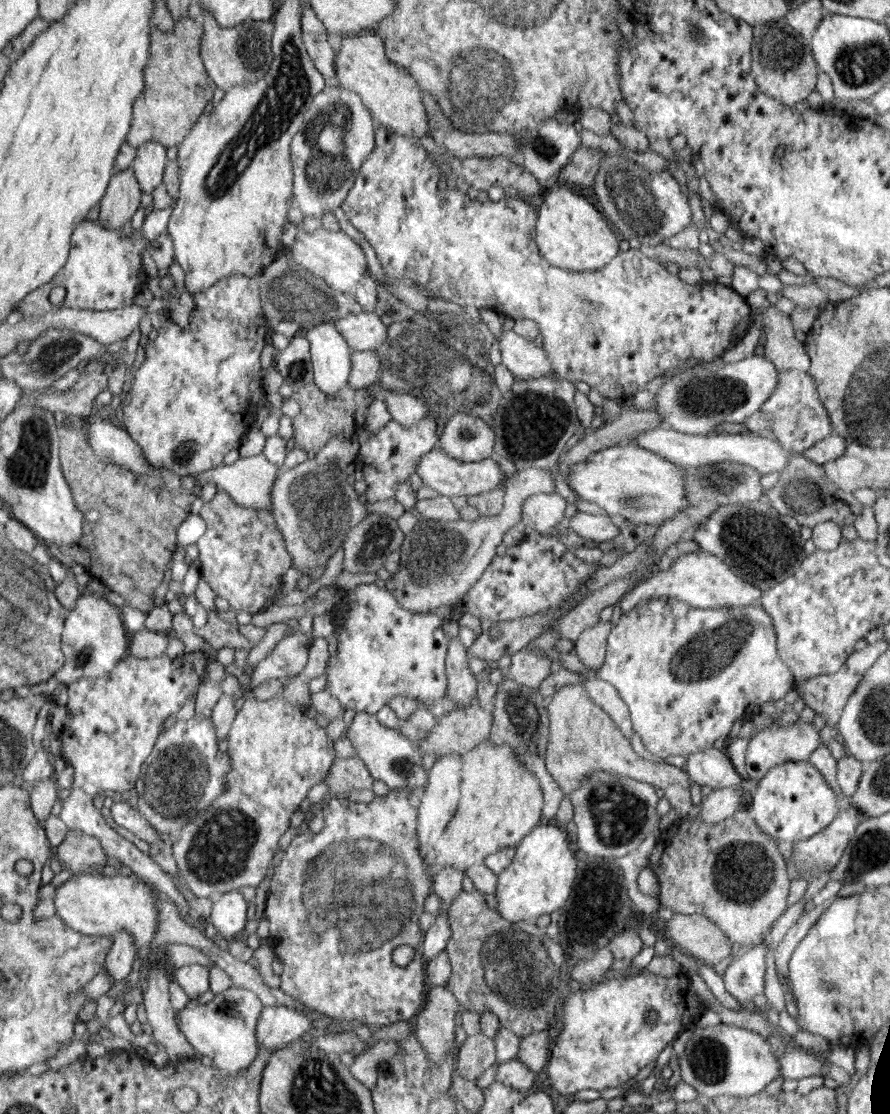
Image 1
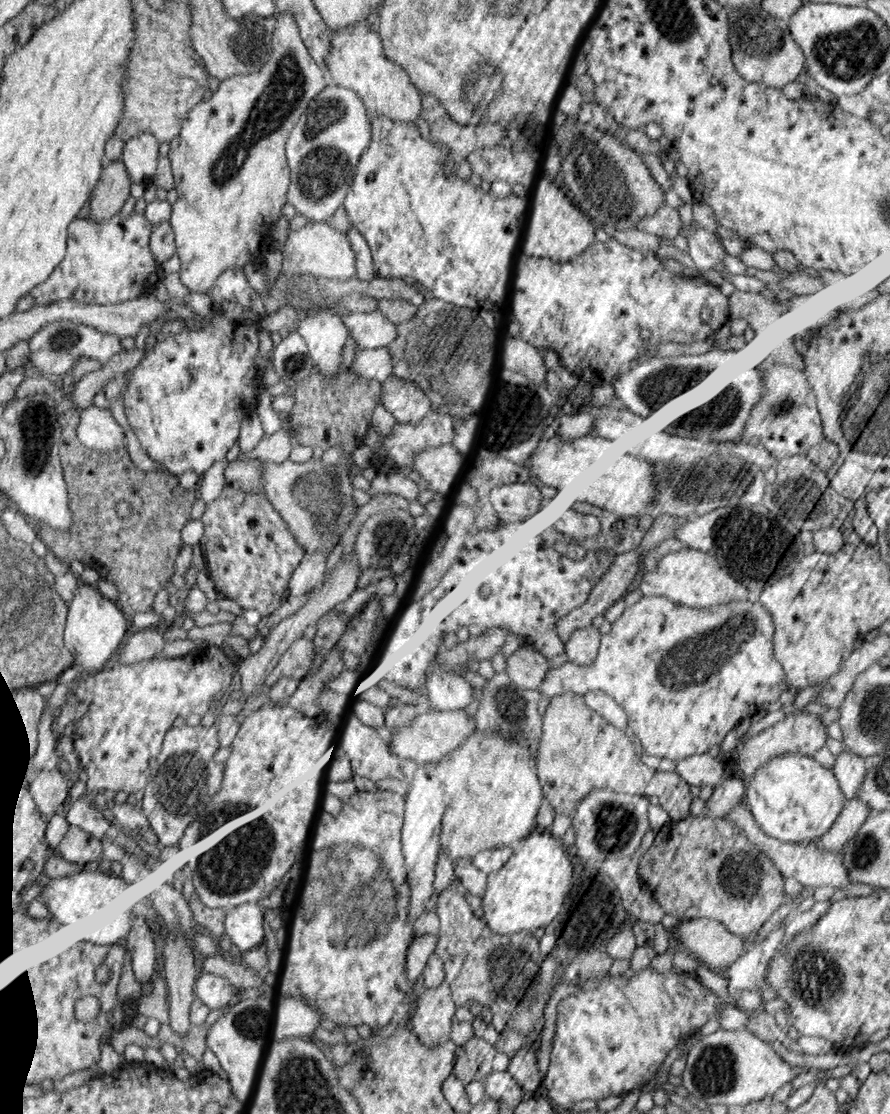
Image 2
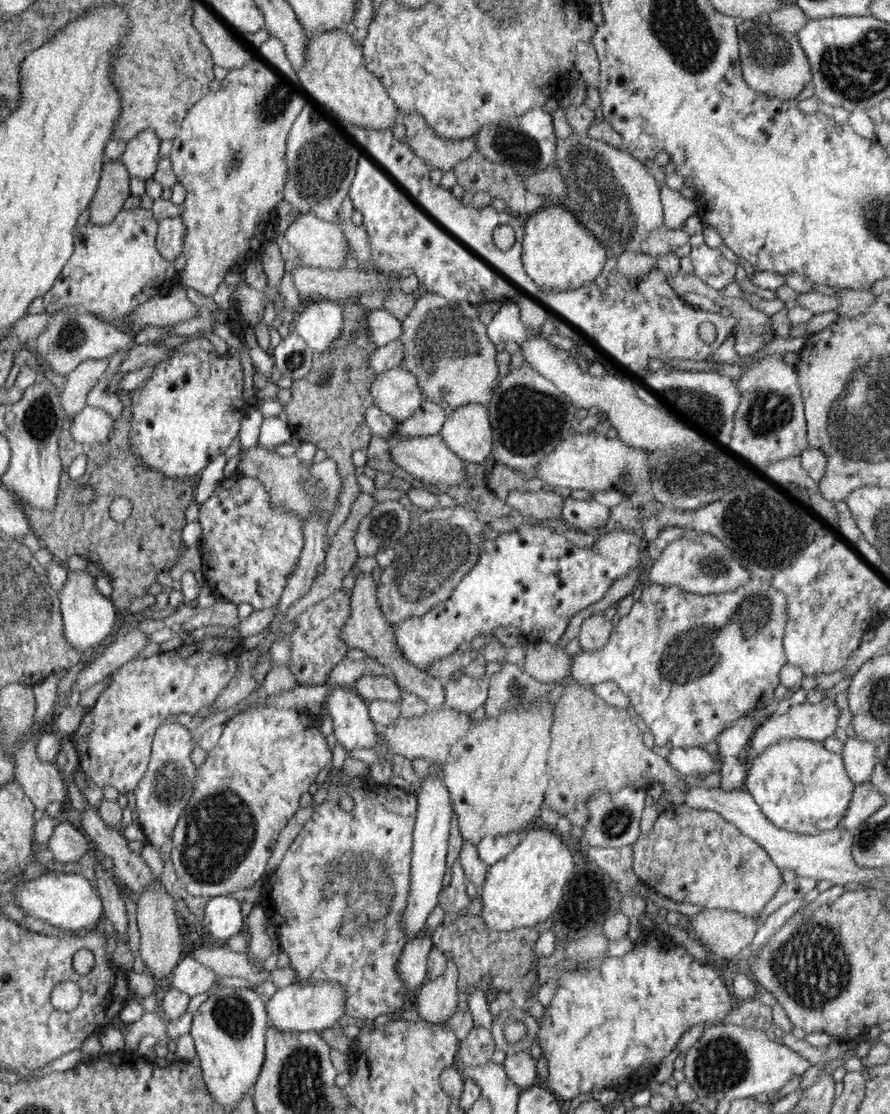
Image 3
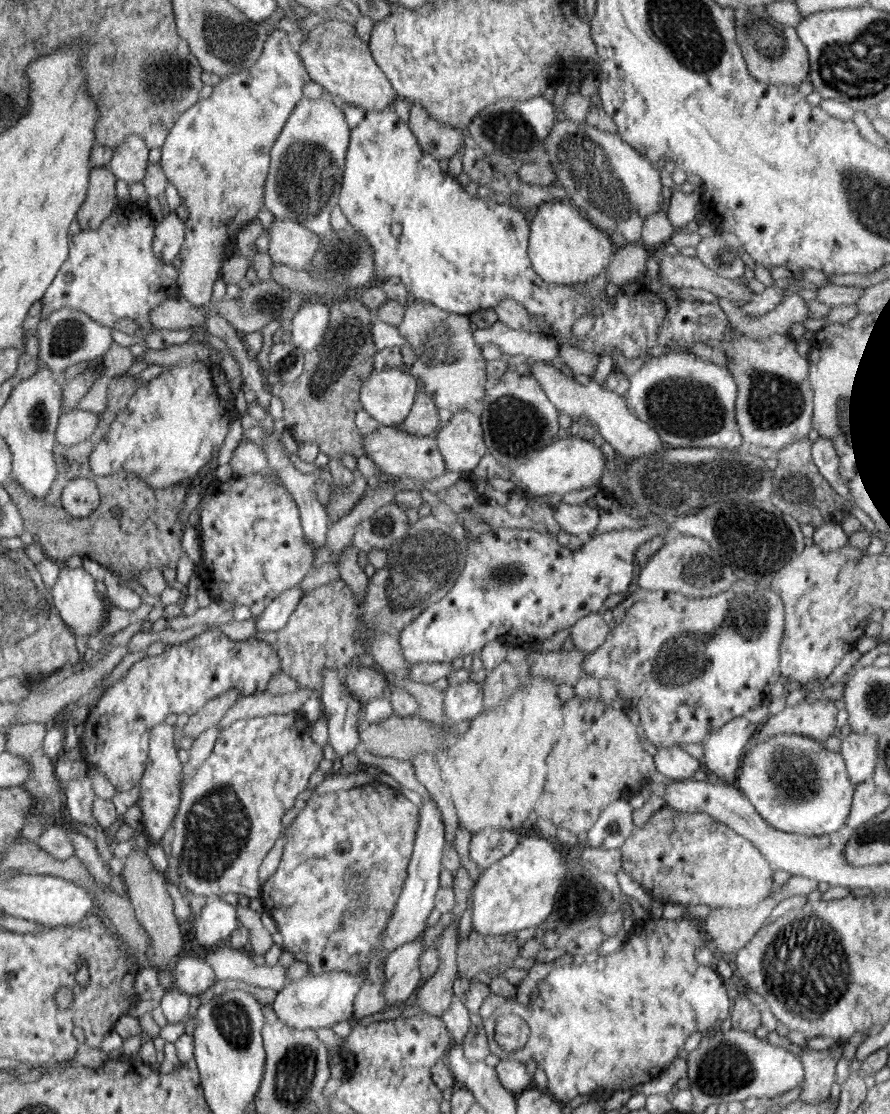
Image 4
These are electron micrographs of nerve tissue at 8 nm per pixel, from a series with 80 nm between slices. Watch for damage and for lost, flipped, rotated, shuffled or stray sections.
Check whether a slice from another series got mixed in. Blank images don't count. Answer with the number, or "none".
none

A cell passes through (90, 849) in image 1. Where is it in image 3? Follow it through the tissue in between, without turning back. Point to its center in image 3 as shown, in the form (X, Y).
(70, 844)

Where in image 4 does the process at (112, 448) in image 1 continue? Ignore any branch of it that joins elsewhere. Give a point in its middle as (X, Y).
(76, 427)

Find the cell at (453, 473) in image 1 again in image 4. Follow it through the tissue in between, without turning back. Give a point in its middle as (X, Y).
(409, 457)

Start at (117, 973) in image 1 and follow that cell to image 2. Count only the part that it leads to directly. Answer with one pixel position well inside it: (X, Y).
(143, 954)

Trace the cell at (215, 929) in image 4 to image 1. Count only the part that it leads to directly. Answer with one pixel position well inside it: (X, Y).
(229, 915)

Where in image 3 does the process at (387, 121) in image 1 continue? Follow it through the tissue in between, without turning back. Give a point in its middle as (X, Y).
(335, 73)

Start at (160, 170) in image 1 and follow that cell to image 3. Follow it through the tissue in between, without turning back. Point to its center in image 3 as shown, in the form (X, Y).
(142, 155)

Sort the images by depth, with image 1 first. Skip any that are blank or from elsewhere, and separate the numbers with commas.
1, 2, 3, 4

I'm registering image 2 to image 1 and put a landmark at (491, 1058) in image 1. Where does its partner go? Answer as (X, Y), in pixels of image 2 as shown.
(489, 1066)

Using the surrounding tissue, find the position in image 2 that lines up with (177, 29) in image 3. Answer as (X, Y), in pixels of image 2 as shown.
(166, 33)

